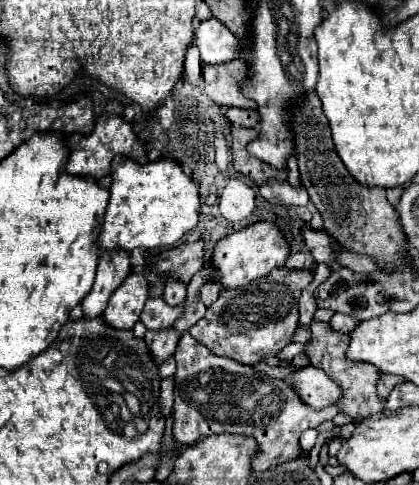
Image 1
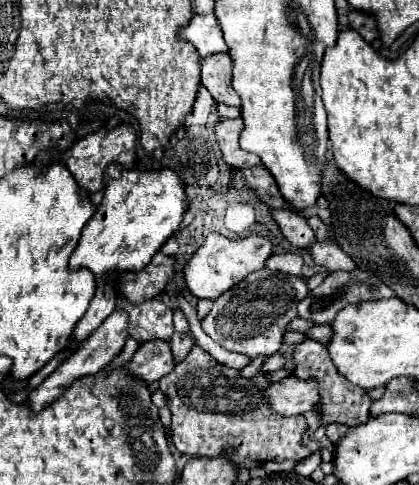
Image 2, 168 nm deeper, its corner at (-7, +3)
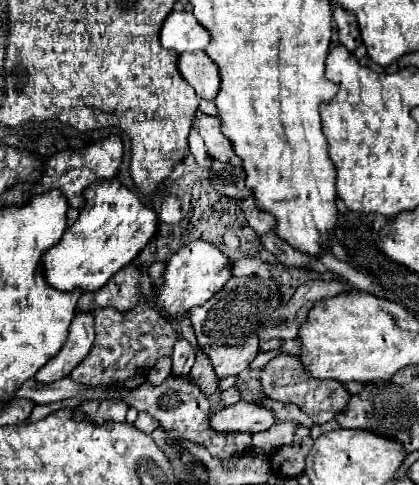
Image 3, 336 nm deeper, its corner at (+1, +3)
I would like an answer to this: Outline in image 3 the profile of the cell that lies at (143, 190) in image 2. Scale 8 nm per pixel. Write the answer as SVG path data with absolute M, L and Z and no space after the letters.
M96 181L84 191L84 211L62 239L42 255L44 279L58 291L92 293L102 289L122 267L130 265L156 235L158 217L120 181Z

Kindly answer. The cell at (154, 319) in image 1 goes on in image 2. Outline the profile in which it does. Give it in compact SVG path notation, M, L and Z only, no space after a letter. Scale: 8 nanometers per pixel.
M120 297L116 307L128 311L128 315L130 315L128 333L138 343L144 343L148 339L170 341L170 337L174 333L172 309L168 305L164 305L162 301L148 299L144 303L140 303L140 305L134 305L134 303Z

